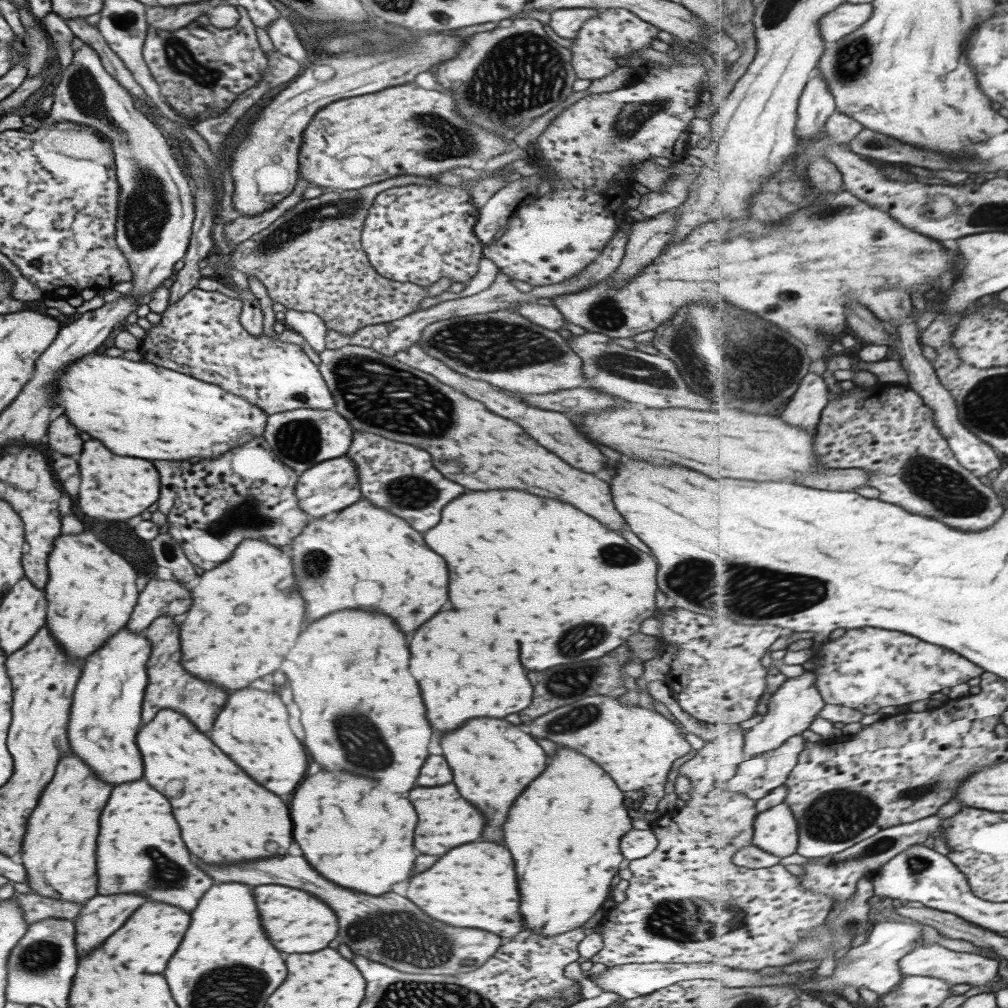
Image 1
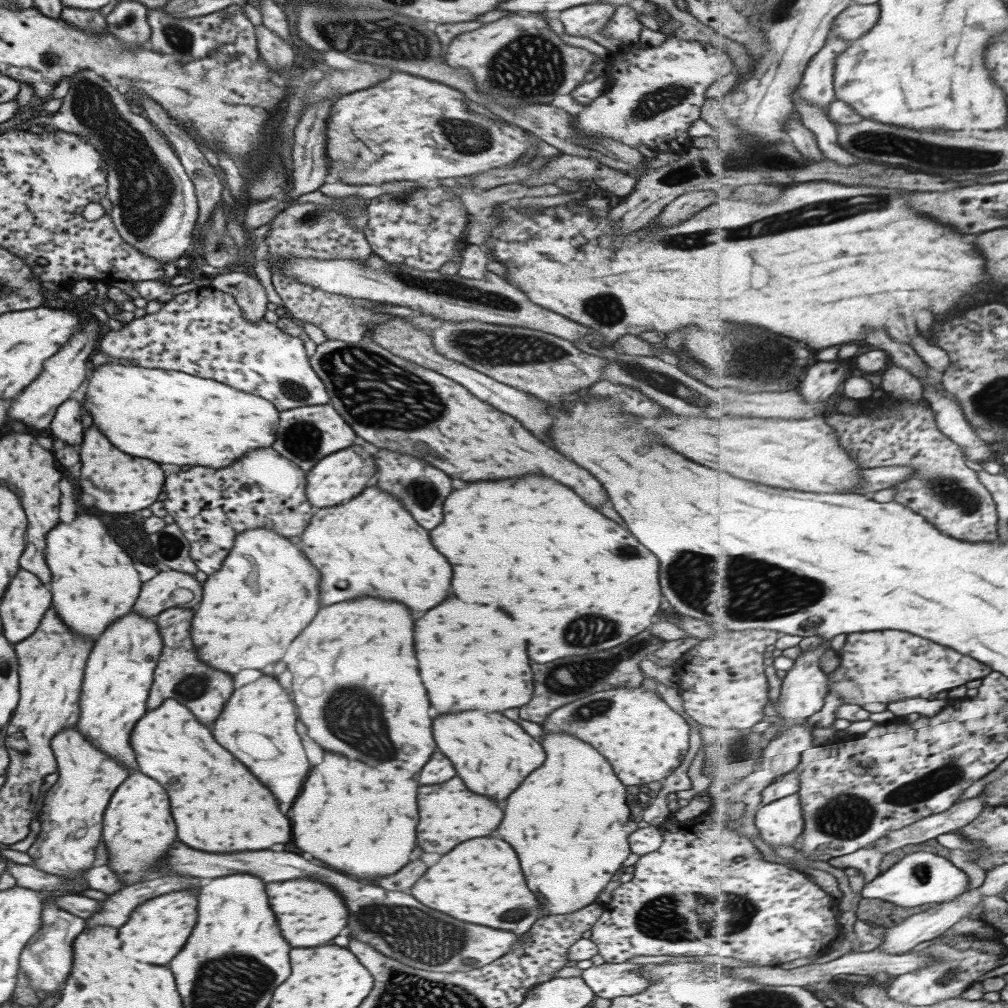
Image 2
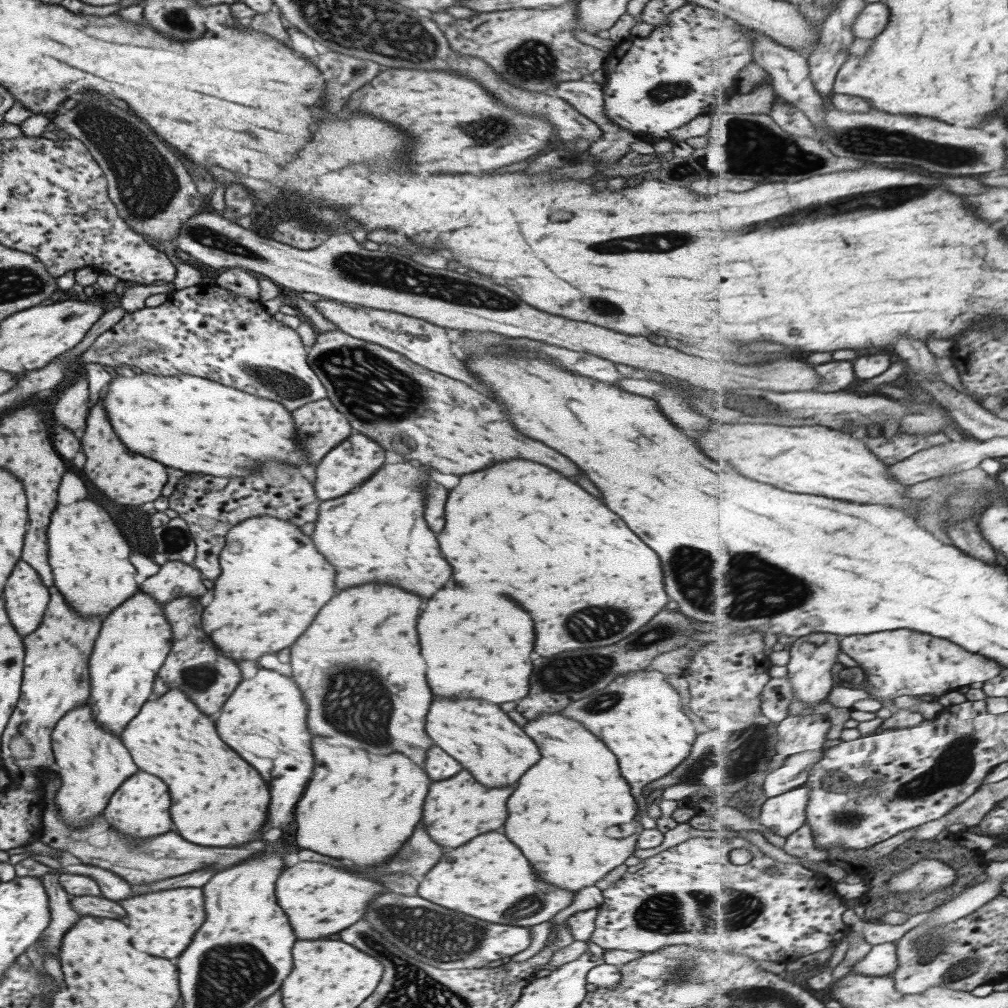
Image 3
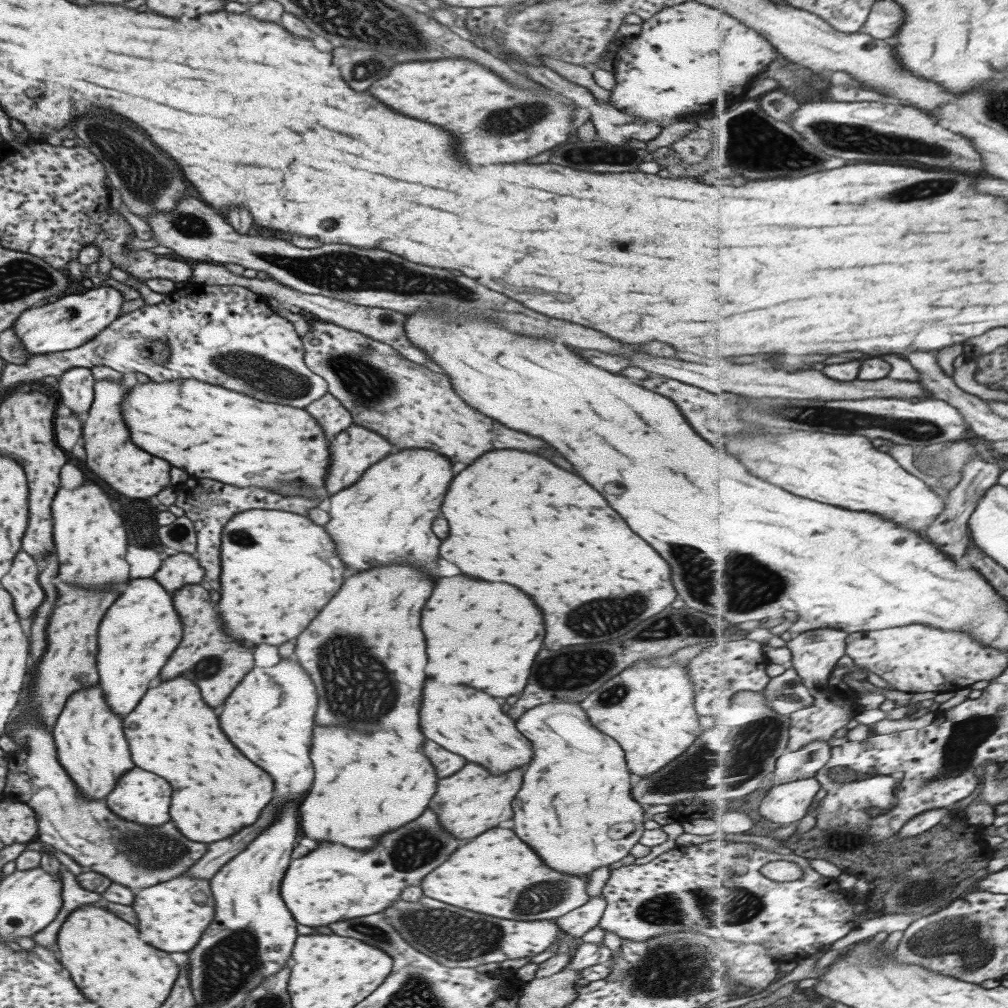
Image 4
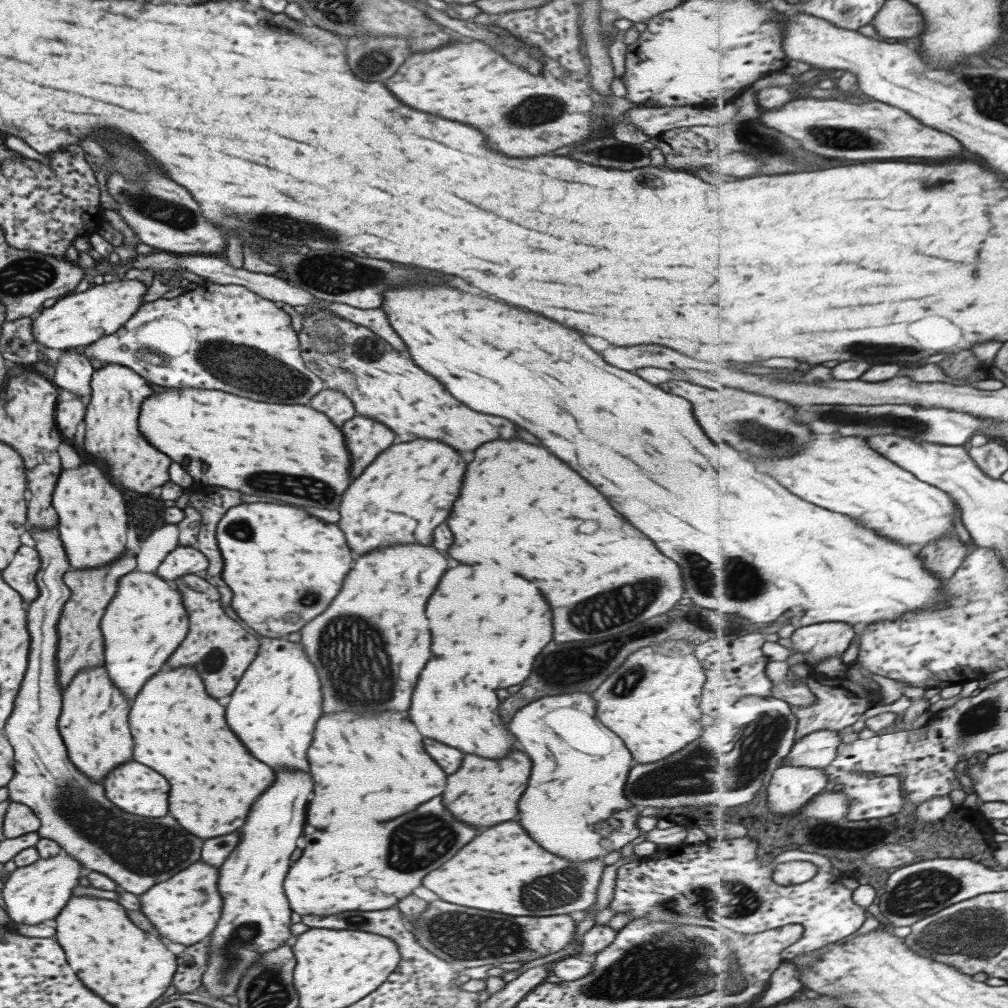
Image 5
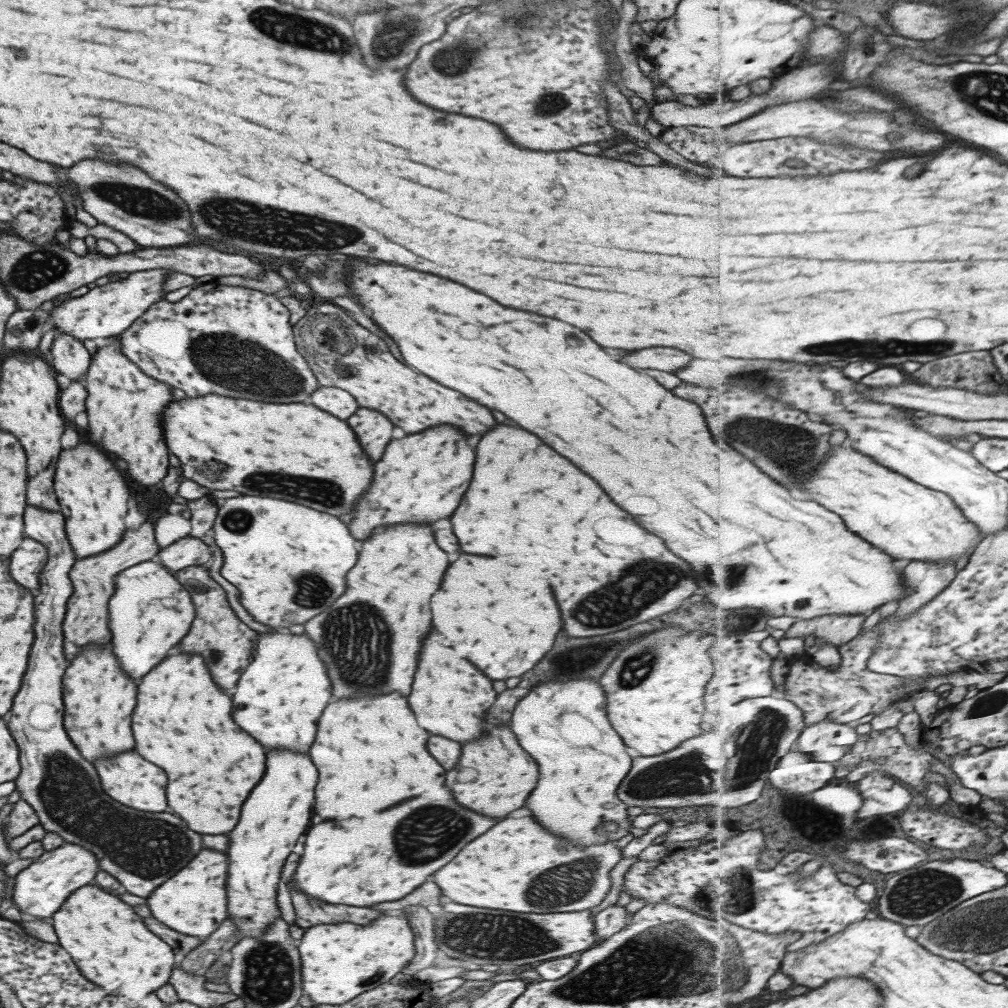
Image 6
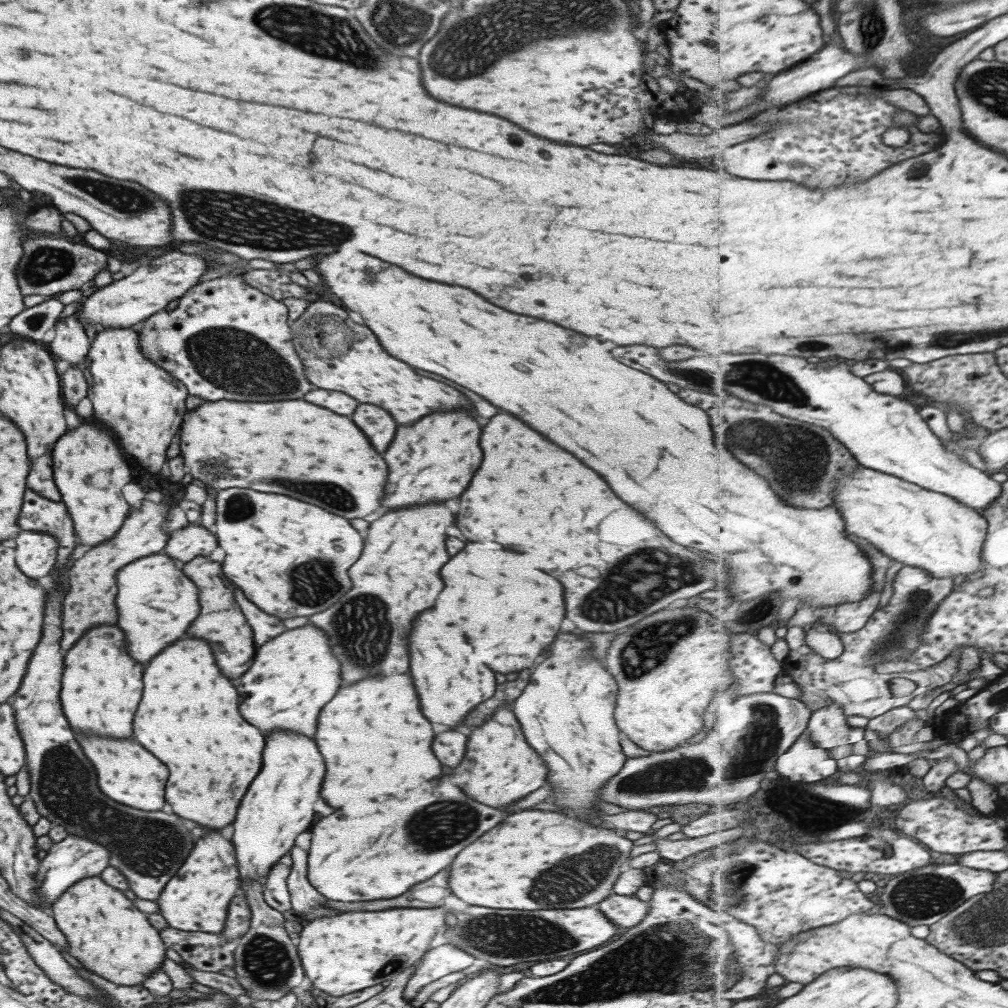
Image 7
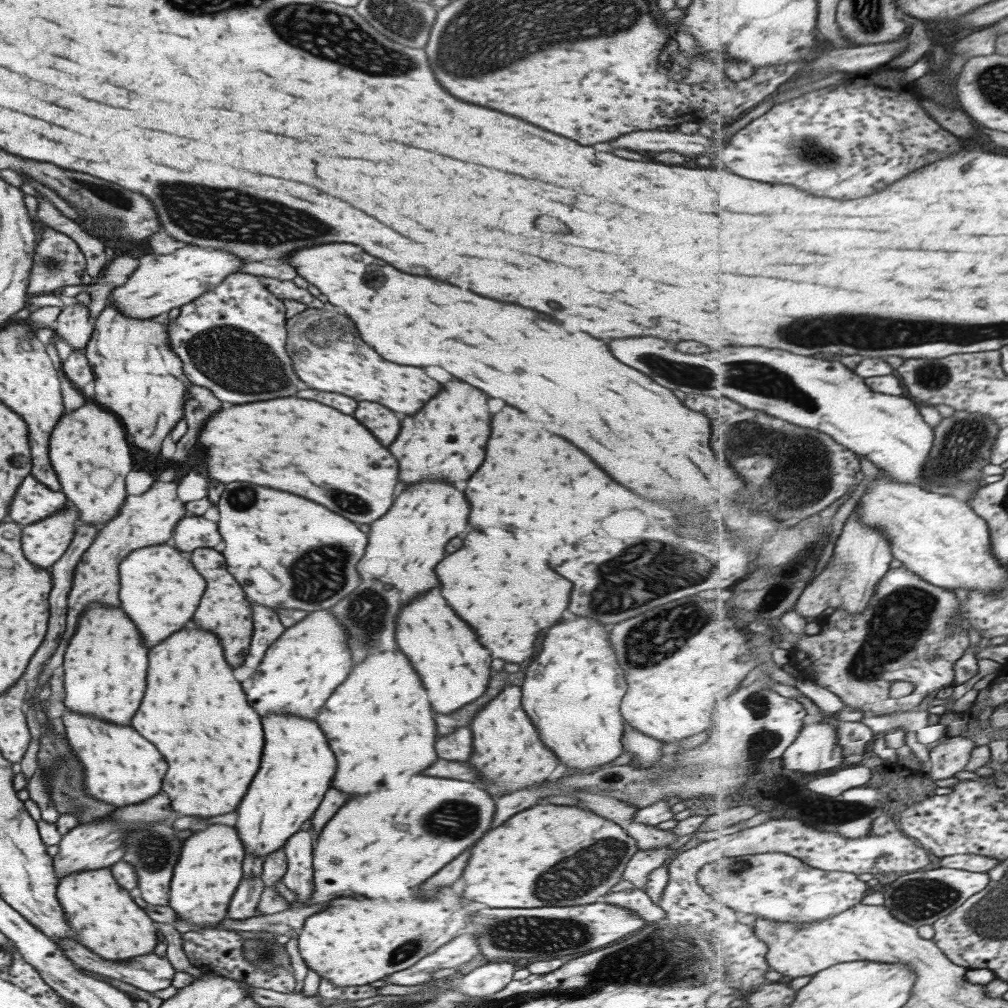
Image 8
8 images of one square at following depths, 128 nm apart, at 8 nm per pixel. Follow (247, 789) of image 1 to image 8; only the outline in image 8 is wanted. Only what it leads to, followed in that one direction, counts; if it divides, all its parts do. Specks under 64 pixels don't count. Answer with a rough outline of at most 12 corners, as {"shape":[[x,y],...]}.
{"shape":[[217,638],[147,652],[131,720],[181,816],[233,812],[259,718]]}

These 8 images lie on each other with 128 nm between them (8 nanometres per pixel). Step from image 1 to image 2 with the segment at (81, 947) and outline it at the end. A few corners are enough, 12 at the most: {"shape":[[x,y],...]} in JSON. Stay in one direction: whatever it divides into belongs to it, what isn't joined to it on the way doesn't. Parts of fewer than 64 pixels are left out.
{"shape":[[156,877],[121,887],[84,919],[84,928],[119,928],[133,906],[199,884]]}

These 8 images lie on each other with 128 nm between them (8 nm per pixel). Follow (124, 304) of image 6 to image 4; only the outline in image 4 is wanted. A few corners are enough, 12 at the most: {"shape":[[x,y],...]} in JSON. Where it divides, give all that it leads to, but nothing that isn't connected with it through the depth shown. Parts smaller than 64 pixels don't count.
{"shape":[[94,286],[28,308],[11,327],[28,356],[71,350],[117,319]]}

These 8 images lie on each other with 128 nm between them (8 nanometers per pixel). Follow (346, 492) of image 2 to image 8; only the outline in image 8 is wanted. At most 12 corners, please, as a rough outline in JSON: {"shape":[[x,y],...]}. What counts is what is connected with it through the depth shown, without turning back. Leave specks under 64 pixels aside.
{"shape":[[357,402],[353,416],[387,446],[399,420],[381,404]]}

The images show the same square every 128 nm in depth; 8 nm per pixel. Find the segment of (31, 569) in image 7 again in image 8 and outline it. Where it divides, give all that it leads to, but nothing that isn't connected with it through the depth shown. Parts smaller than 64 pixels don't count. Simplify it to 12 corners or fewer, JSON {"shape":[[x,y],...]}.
{"shape":[[67,502],[21,528],[21,550],[49,570],[67,550],[79,514]]}

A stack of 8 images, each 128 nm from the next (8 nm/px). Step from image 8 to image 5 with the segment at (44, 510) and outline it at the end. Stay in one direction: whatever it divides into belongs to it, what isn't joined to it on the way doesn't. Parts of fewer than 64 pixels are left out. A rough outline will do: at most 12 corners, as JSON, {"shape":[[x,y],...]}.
{"shape":[[55,527],[26,611],[27,666],[1,730],[8,799],[40,838],[139,896],[197,862],[171,816],[119,812],[67,758]]}

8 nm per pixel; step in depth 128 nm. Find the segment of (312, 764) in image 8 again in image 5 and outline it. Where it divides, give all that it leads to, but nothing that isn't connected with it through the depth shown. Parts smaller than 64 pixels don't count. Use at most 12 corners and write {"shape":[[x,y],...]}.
{"shape":[[279,772],[221,864],[203,992],[289,944],[311,778]]}

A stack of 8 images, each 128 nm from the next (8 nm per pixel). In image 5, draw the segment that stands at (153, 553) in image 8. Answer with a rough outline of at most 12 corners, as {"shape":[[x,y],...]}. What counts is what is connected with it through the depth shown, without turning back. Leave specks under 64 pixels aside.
{"shape":[[153,572],[118,580],[100,632],[133,700],[177,648],[187,614]]}

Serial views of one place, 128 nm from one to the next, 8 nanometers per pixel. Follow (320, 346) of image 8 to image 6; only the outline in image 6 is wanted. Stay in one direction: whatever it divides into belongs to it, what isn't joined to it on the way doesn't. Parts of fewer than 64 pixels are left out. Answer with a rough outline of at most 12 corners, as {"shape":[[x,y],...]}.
{"shape":[[333,302],[292,325],[320,387],[405,434],[497,424]]}

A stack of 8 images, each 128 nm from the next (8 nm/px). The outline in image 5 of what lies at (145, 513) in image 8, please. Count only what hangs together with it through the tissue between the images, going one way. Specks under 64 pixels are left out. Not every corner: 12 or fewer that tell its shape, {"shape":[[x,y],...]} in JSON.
{"shape":[[135,550],[99,568],[68,570],[57,621],[61,691],[103,664],[99,618]]}

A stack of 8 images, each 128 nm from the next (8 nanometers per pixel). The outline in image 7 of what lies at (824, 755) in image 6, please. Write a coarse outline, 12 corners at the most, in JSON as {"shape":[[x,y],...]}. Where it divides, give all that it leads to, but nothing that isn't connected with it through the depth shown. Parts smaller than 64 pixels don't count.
{"shape":[[839,704],[812,713],[806,732],[834,760],[853,754],[865,727]]}

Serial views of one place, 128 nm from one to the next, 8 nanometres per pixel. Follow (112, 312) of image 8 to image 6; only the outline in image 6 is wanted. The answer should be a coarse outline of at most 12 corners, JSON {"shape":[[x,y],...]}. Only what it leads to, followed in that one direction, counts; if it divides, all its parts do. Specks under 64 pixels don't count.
{"shape":[[57,332],[53,372],[83,381],[87,440],[141,486],[167,474],[168,385],[119,350]]}

